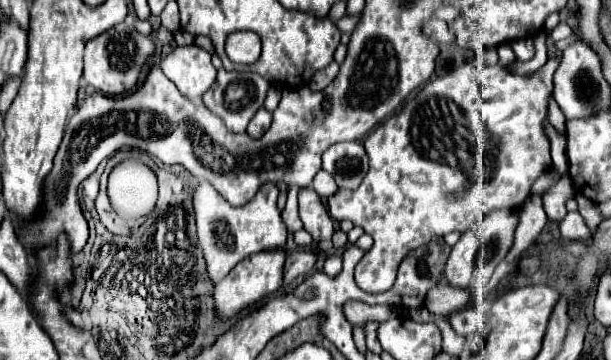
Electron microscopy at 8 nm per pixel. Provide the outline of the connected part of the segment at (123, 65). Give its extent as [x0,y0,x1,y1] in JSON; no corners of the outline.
[84,22,156,98]

